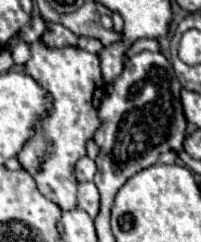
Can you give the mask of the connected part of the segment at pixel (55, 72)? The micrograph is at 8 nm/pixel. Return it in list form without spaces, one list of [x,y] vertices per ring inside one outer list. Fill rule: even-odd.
[[[43,40],[33,42],[29,48],[31,58],[25,64],[25,72],[45,88],[53,100],[53,108],[45,118],[35,122],[33,136],[25,142],[17,160],[33,176],[45,198],[53,200],[61,210],[73,210],[77,198],[75,162],[87,156],[87,142],[93,140],[99,128],[97,108],[103,98],[99,56],[77,46],[49,48]]]

